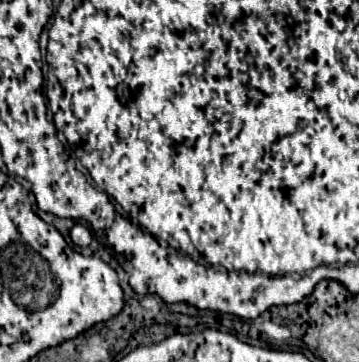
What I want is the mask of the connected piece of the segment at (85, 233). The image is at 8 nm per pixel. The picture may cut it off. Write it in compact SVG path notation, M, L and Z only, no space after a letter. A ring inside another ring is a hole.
M76 223L76 225L70 229L70 239L72 239L78 247L88 247L90 241L92 241L92 235L90 235L88 227Z

